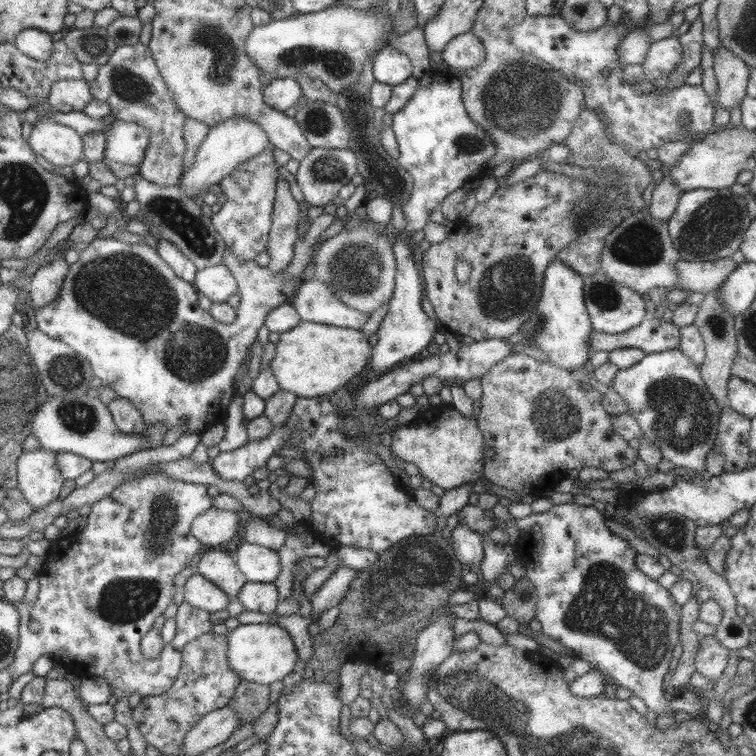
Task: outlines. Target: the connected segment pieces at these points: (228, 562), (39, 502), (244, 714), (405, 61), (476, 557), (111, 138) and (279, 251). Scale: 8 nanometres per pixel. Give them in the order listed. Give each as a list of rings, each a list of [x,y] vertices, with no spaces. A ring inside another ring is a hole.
[[[205,552],[196,564],[195,572],[212,582],[224,594],[233,600],[246,581],[243,573],[237,568],[234,558],[224,552]]]
[[[37,448],[22,450],[17,456],[16,487],[34,511],[59,498],[64,478],[57,468],[55,453]]]
[[[240,680],[227,707],[233,709],[242,724],[252,724],[267,708],[269,702],[269,686]]]
[[[385,44],[374,54],[372,74],[375,81],[387,83],[393,87],[411,77],[412,64],[409,58],[397,48]]]
[[[458,523],[450,530],[450,533],[453,552],[457,560],[461,564],[467,564],[467,567],[471,566],[471,564],[479,565],[481,560],[483,560],[481,535]]]
[[[113,121],[104,134],[106,139],[105,155],[102,159],[139,166],[149,145],[148,130],[133,122]]]
[[[278,180],[271,214],[266,251],[269,255],[267,269],[273,274],[283,272],[292,260],[294,243],[297,240],[299,204],[290,192],[287,182]]]

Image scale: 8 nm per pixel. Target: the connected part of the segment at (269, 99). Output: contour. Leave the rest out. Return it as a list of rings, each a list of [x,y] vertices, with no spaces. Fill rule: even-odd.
[[[291,76],[272,79],[261,88],[263,102],[274,110],[286,111],[293,107],[301,96],[301,87]]]

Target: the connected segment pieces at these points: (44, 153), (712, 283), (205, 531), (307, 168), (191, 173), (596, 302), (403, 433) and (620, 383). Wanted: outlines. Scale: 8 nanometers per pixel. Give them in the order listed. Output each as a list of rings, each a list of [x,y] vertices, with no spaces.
[[[50,121],[35,122],[32,127],[26,142],[47,163],[58,168],[84,161],[82,139],[75,130]]]
[[[731,257],[702,262],[679,260],[674,266],[679,274],[675,281],[675,288],[704,294],[719,288],[736,266]]]
[[[211,506],[191,521],[190,532],[202,545],[219,546],[239,534],[242,524],[236,512]]]
[[[311,148],[307,156],[299,161],[299,168],[294,175],[297,187],[303,193],[303,199],[310,206],[325,206],[338,196],[341,186],[348,184],[356,174],[356,159],[351,150]]]
[[[229,118],[214,128],[208,130],[205,139],[199,144],[193,163],[182,170],[180,175],[180,192],[187,199],[195,200],[203,196],[209,186],[217,185],[227,177],[235,168],[249,158],[260,154],[269,142],[258,125],[246,119]]]
[[[595,272],[582,277],[584,301],[592,330],[600,333],[619,334],[633,328],[649,315],[641,295],[627,286],[621,286],[607,278],[605,274]]]
[[[440,403],[430,405],[425,411],[418,412],[415,419],[404,425],[391,429],[391,442],[389,450],[398,461],[407,461],[415,464],[419,475],[421,475],[427,485],[433,484],[443,488],[445,491],[483,478],[483,437],[473,416],[467,417],[459,414],[450,404]]]
[[[679,349],[663,352],[645,353],[643,358],[627,369],[618,369],[611,380],[612,390],[627,404],[629,414],[633,415],[642,432],[643,440],[659,446],[662,460],[671,462],[678,472],[703,472],[703,458],[707,449],[715,442],[721,406],[714,400],[705,387],[697,366]]]

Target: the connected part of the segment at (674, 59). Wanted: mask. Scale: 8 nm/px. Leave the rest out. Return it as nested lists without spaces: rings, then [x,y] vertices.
[[[655,36],[640,64],[645,72],[642,80],[653,83],[657,77],[669,74],[679,66],[681,57],[681,44],[675,36]]]

